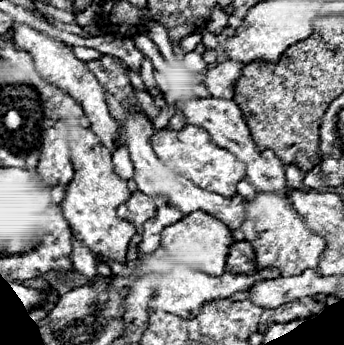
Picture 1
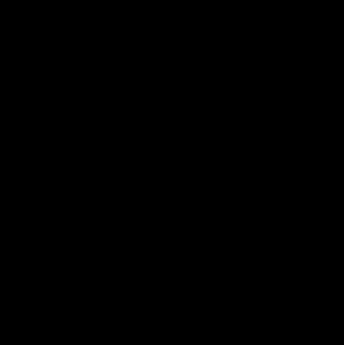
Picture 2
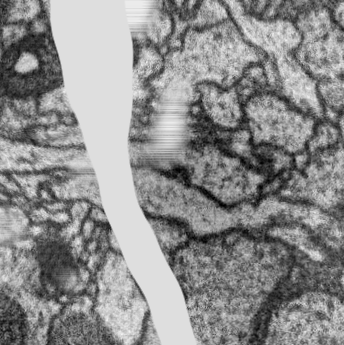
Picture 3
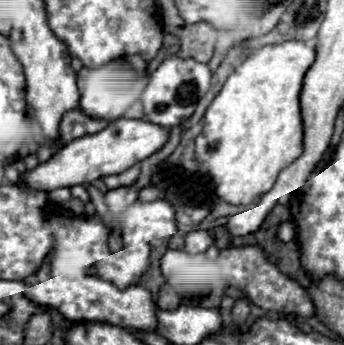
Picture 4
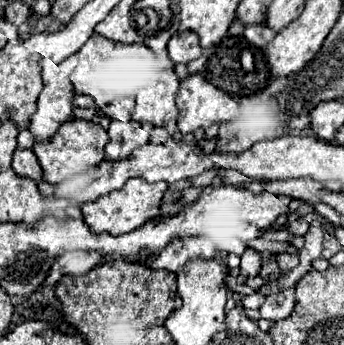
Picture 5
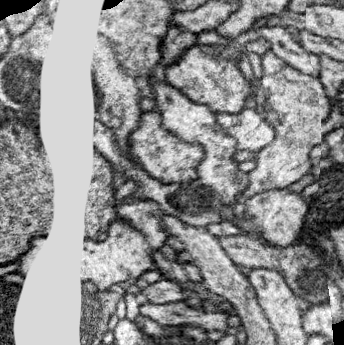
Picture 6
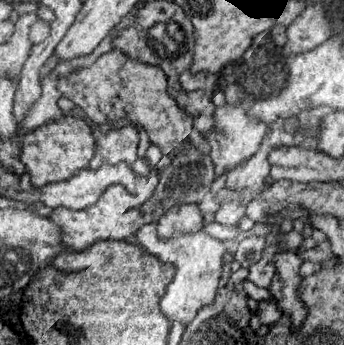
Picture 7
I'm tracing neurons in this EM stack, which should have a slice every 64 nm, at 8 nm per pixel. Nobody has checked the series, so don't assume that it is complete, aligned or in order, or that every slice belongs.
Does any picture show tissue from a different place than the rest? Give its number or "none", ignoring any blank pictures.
4

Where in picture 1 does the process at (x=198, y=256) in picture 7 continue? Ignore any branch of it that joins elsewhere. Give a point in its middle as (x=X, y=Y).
(x=271, y=26)

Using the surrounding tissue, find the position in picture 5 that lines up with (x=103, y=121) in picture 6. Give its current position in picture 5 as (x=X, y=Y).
(x=66, y=255)

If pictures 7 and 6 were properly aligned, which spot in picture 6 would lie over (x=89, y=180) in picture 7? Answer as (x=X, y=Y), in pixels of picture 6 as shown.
(x=200, y=120)

